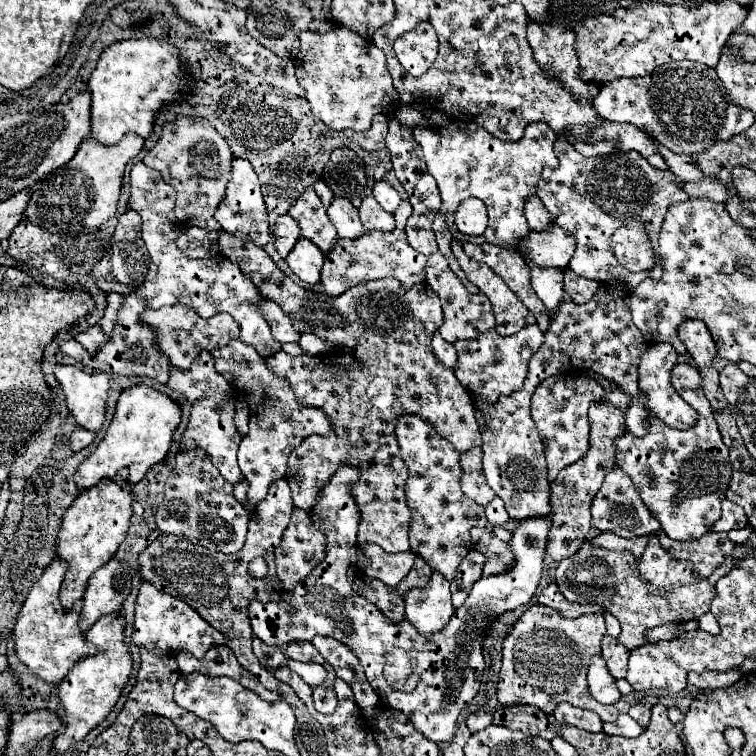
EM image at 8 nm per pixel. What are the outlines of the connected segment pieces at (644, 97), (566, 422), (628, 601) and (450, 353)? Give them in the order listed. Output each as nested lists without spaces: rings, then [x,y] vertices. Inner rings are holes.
[[[693,61],[661,65],[645,77],[609,81],[593,99],[593,107],[601,119],[631,123],[679,155],[703,153],[711,145],[747,131],[755,121],[753,113],[737,109],[729,101],[729,93],[725,93],[713,67]]]
[[[557,375],[545,379],[531,399],[531,415],[533,421],[545,441],[545,457],[547,457],[547,469],[549,469],[549,481],[557,477],[557,473],[575,463],[579,457],[583,457],[589,449],[589,421],[587,421],[587,409],[597,399],[609,399],[617,409],[629,407],[629,395],[623,393],[619,387],[613,391],[601,389],[591,377],[585,375]]]
[[[657,535],[649,537],[645,553],[635,559],[631,551],[611,551],[583,541],[581,549],[563,559],[555,571],[557,585],[567,601],[605,605],[621,623],[619,641],[631,651],[645,645],[645,633],[665,623],[687,623],[709,611],[715,587],[693,571],[691,561],[681,561],[667,553]]]
[[[439,333],[433,335],[433,341],[431,341],[431,347],[433,347],[433,353],[435,357],[445,365],[445,367],[451,367],[455,365],[455,349],[451,343],[447,343]]]

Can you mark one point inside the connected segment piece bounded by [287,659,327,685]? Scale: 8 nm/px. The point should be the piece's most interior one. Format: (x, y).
(313, 674)

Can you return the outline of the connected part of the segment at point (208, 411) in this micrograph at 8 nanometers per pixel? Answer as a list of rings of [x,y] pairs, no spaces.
[[[199,353],[197,361],[193,361],[189,371],[171,369],[171,379],[167,383],[171,389],[187,395],[187,401],[191,403],[191,419],[187,425],[187,431],[181,439],[181,449],[193,449],[201,447],[211,457],[215,457],[215,467],[221,471],[221,475],[231,481],[239,483],[245,479],[237,467],[237,449],[241,443],[241,435],[235,427],[235,407],[237,407],[237,395],[233,395],[233,387],[221,377],[213,367],[213,357],[209,353]]]

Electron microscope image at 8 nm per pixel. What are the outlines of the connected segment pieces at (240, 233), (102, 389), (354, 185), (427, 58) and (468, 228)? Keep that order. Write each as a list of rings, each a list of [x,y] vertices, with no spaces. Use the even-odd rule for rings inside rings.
[[[233,159],[233,169],[231,169],[231,181],[227,185],[227,197],[225,201],[221,201],[215,219],[221,223],[221,229],[237,235],[237,237],[247,237],[259,245],[265,247],[269,241],[269,223],[267,223],[267,211],[265,211],[265,203],[263,203],[263,193],[257,181],[257,175],[253,171],[253,167],[249,165],[249,161],[245,159]]]
[[[57,365],[55,377],[67,395],[67,407],[75,423],[83,429],[99,431],[105,423],[111,377],[107,373],[85,373],[73,365]]]
[[[347,147],[335,149],[331,153],[331,159],[323,169],[323,181],[335,197],[349,199],[357,209],[361,201],[371,195],[375,185],[373,169]]]
[[[419,23],[413,31],[407,31],[394,45],[399,63],[411,75],[423,75],[437,57],[437,35],[429,23]]]
[[[465,199],[455,211],[455,225],[465,235],[483,235],[487,229],[487,209],[479,199]]]

